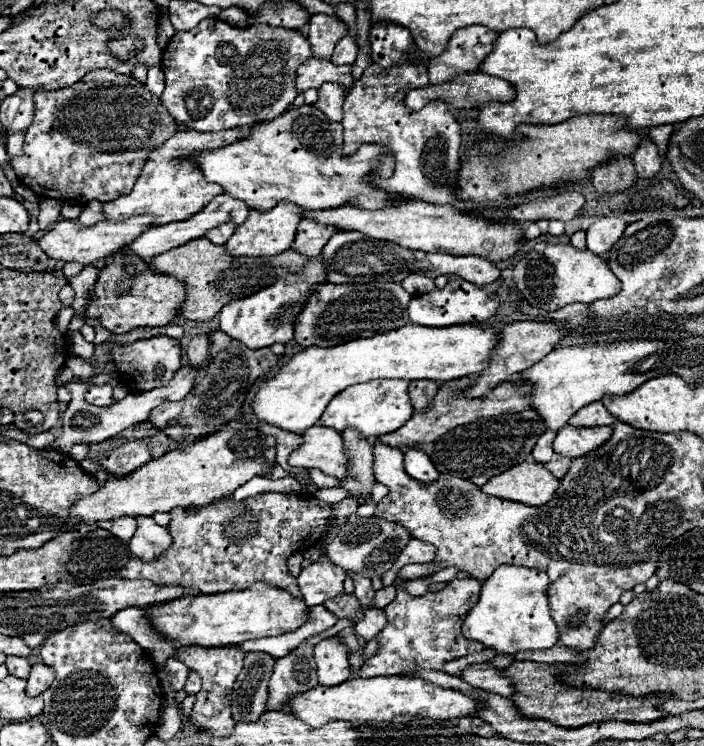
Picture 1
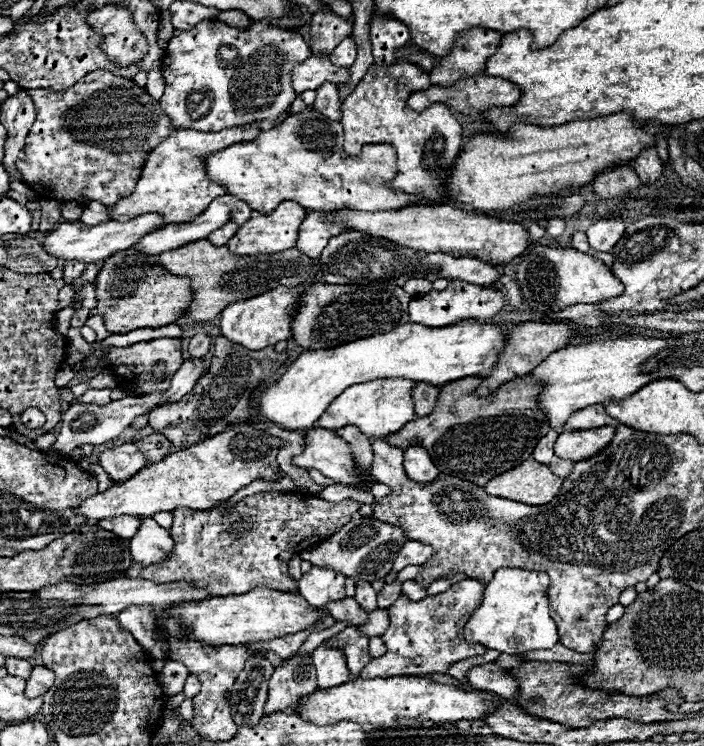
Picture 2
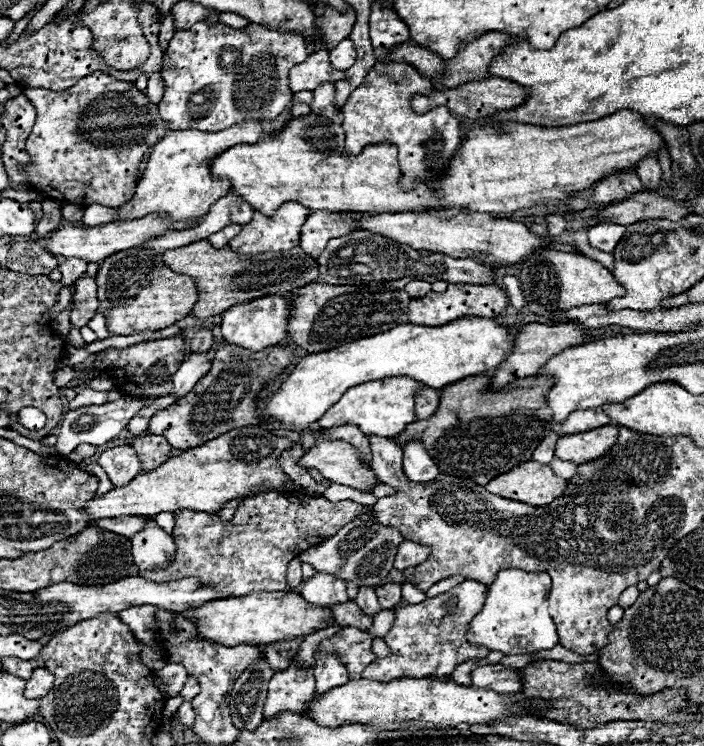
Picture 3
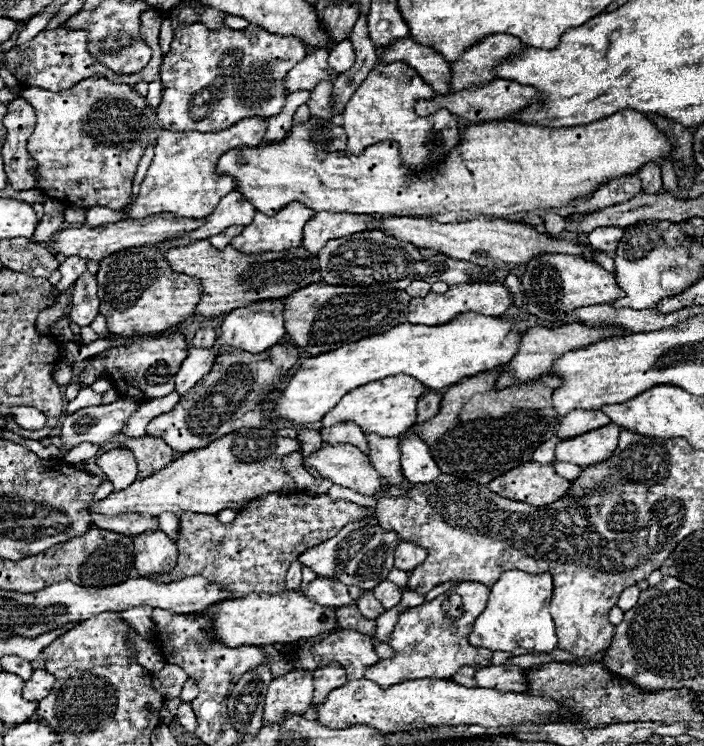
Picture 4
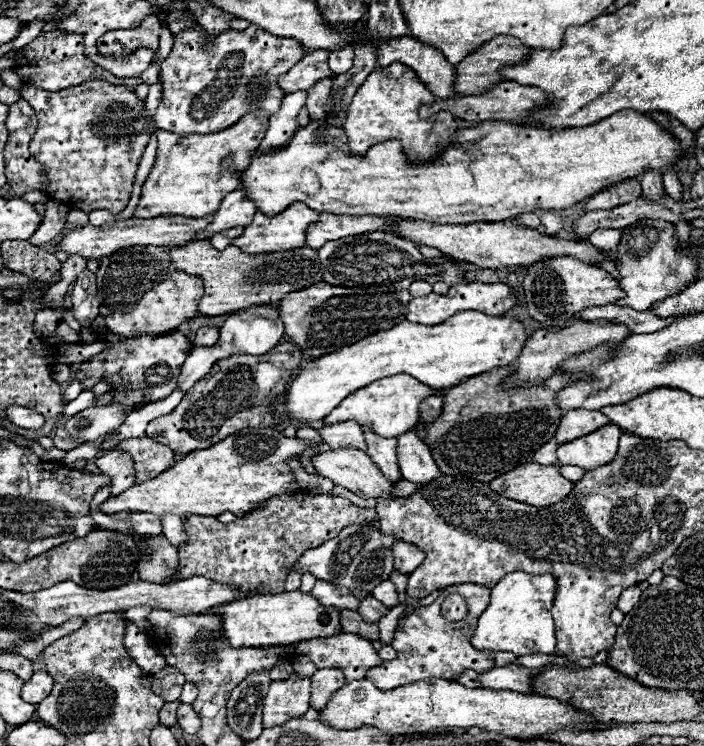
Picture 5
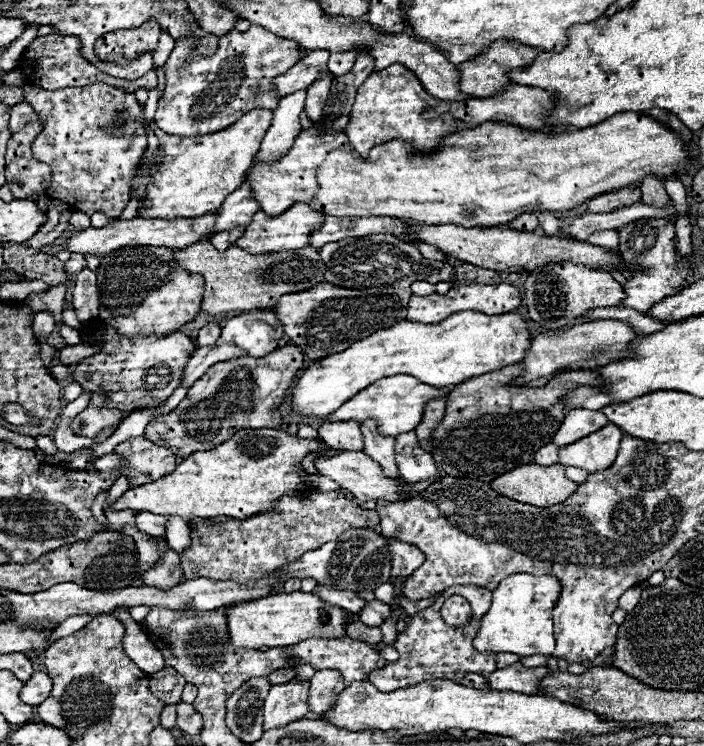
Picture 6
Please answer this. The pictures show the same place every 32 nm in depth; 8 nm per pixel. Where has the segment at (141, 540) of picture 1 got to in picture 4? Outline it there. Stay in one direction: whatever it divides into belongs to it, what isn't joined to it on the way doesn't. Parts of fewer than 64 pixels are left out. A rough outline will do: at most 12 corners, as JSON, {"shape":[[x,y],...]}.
{"shape":[[162,530],[134,540],[140,576],[174,568],[178,548]]}

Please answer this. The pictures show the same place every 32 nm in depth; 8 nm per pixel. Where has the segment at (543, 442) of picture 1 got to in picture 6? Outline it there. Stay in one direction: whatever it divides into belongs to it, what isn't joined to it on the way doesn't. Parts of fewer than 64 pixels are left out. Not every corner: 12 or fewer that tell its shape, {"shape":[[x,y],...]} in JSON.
{"shape":[[554,442],[534,454],[540,466],[558,464],[558,446]]}

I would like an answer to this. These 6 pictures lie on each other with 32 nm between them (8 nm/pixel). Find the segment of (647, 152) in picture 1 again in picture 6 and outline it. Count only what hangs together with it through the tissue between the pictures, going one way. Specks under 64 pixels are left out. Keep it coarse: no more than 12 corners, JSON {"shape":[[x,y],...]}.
{"shape":[[656,176],[642,182],[642,200],[664,206],[670,198]]}

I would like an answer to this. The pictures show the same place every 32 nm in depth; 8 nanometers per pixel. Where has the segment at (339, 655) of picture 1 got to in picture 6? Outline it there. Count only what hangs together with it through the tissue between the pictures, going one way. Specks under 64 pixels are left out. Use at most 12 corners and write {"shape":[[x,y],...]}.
{"shape":[[338,670],[310,678],[310,710],[322,716],[342,692]]}

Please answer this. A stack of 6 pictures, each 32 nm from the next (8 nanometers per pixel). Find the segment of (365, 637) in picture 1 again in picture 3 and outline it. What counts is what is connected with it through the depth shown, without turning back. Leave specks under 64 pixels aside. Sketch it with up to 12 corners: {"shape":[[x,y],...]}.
{"shape":[[392,610],[376,612],[366,632],[384,638],[394,622]]}

